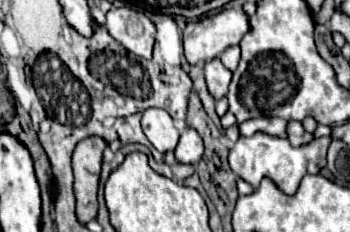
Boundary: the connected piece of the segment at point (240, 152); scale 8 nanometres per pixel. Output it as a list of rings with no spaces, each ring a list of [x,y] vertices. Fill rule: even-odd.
[[[255,133],[251,137],[239,137],[237,143],[229,151],[229,167],[231,171],[247,181],[251,187],[259,187],[263,177],[269,177],[285,195],[295,195],[299,181],[309,173],[319,173],[326,166],[327,147],[331,143],[331,137],[319,137],[313,139],[313,143],[305,143],[299,147],[293,147],[289,139]]]

